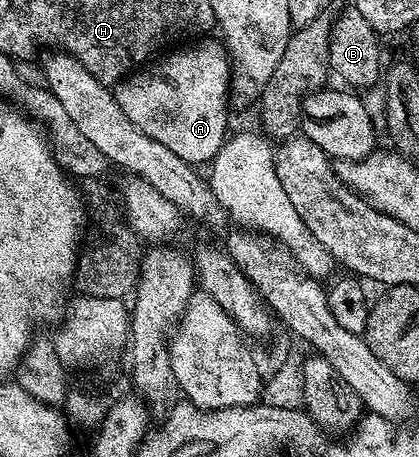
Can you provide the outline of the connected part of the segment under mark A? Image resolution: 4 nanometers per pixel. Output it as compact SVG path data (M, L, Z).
M201 38L188 46L178 47L165 54L170 56L162 55L157 58L162 60L154 59L145 66L150 68L126 76L115 88L119 110L131 118L139 131L147 134L147 138L155 138L155 142L163 142L171 154L179 154L183 162L194 166L205 166L212 162L227 139L225 123L229 120L229 112L225 109L225 100L227 104L231 96L231 61L224 43L220 39L213 39Z

